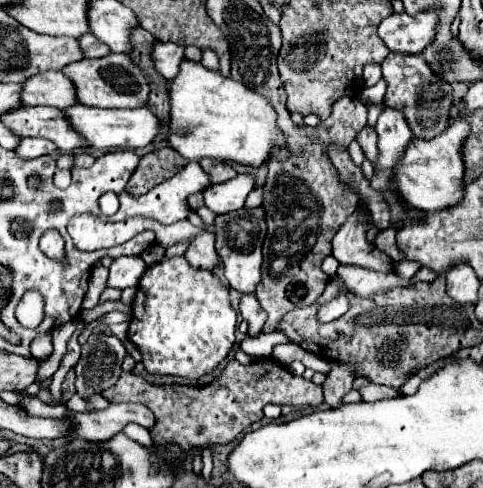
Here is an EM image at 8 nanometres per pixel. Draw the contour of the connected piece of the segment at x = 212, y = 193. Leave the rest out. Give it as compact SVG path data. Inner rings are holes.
M236 175L232 181L206 187L204 201L206 207L216 215L226 215L242 209L252 189L254 189L254 179L250 175Z

